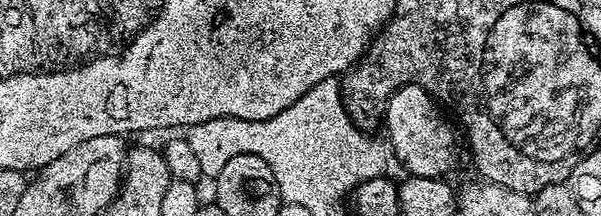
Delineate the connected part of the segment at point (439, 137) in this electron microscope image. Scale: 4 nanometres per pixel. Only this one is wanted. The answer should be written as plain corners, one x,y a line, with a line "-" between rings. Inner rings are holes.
408,84
397,89
389,98
383,121
384,131
389,131
388,147
397,155
397,160
410,176
446,175
445,171
453,164
454,125
441,117
442,109
436,100
419,86

